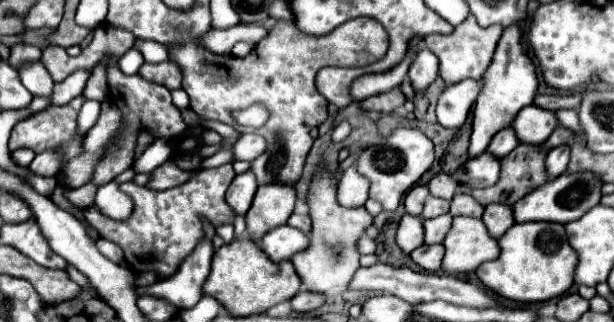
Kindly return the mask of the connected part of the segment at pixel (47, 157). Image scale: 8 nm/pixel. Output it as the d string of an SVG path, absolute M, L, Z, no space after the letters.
M42 152L38 154L32 164L30 164L30 170L34 174L40 174L40 176L58 176L60 172L60 156L58 152Z

